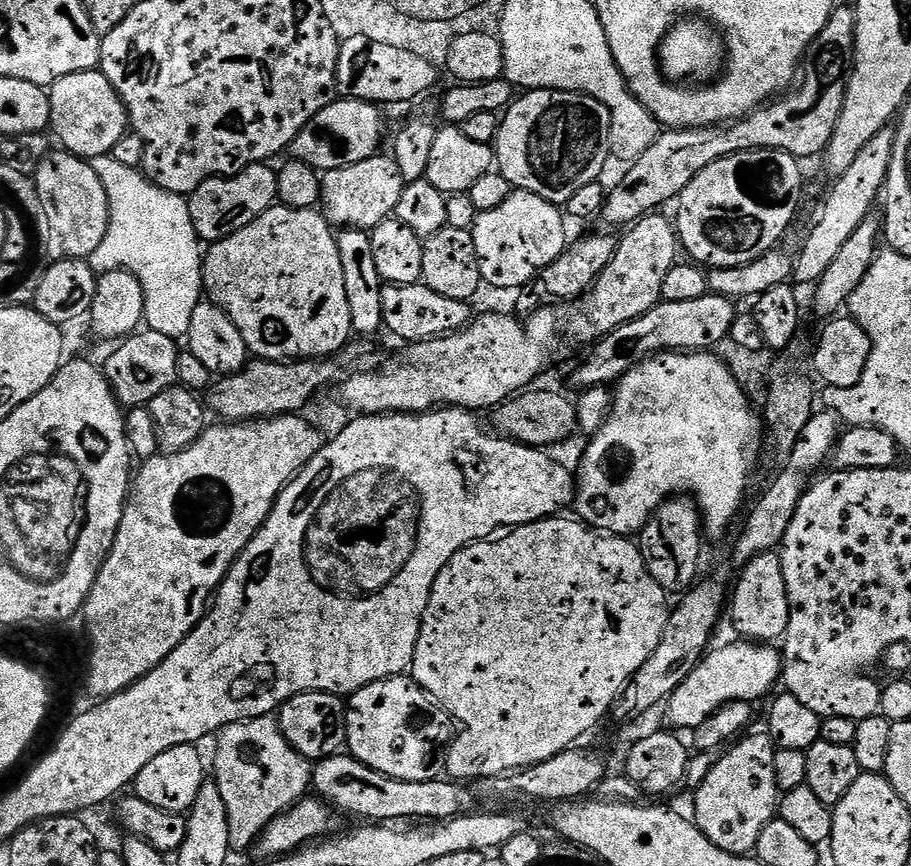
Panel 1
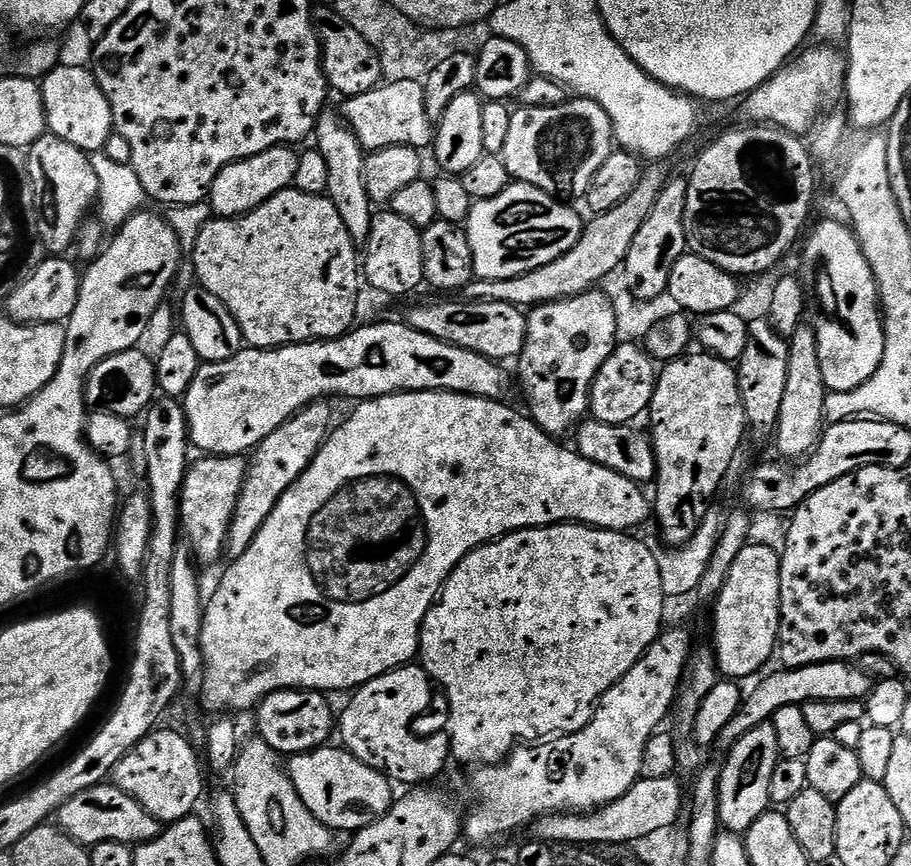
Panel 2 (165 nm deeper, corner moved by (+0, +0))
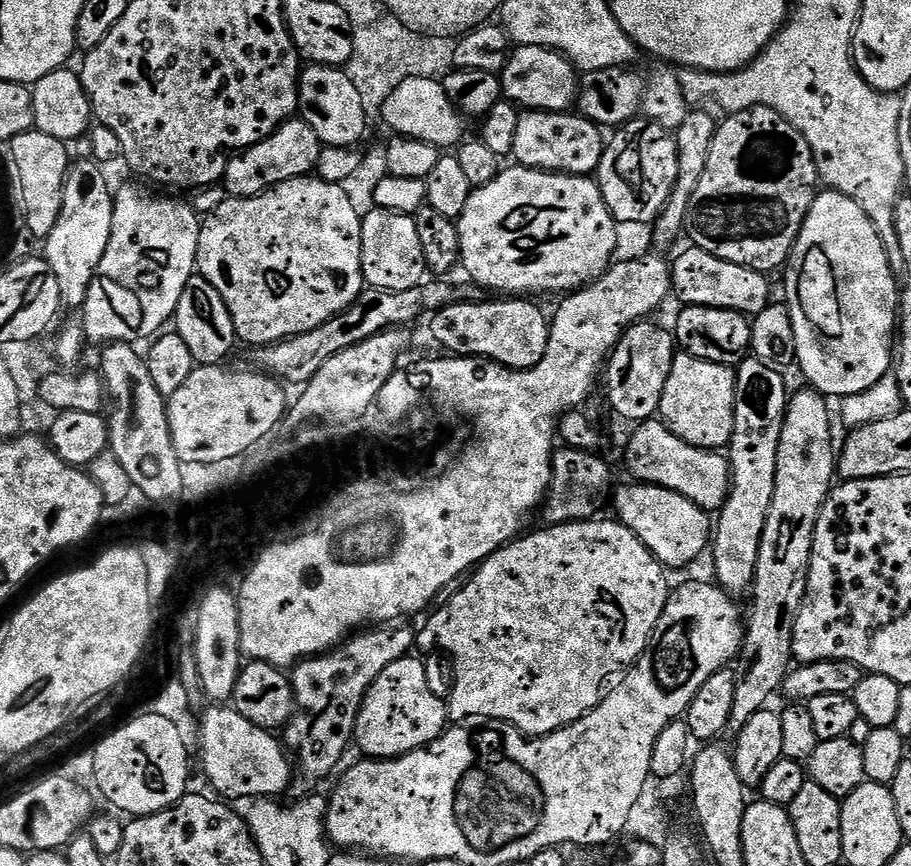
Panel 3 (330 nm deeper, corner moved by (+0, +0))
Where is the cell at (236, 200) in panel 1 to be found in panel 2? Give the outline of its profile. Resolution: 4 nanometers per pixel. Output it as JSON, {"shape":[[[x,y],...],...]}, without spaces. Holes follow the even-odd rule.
{"shape":[[[295,147],[271,148],[257,156],[234,162],[217,174],[212,187],[206,193],[211,211],[220,218],[244,216],[262,206],[279,192],[287,192],[294,185],[294,174],[298,172],[298,152]]]}

